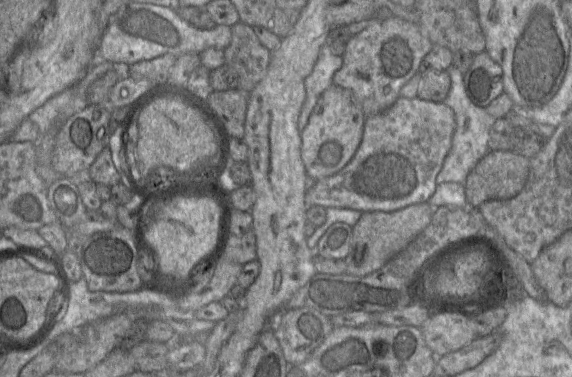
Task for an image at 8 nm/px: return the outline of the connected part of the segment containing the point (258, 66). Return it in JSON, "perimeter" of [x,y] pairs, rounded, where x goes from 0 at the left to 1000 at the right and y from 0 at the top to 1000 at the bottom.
{"perimeter":[[[416,58],[404,82],[404,111],[392,130],[393,162],[416,199],[414,233],[437,247],[465,199],[476,138],[458,119],[442,72]]]}

